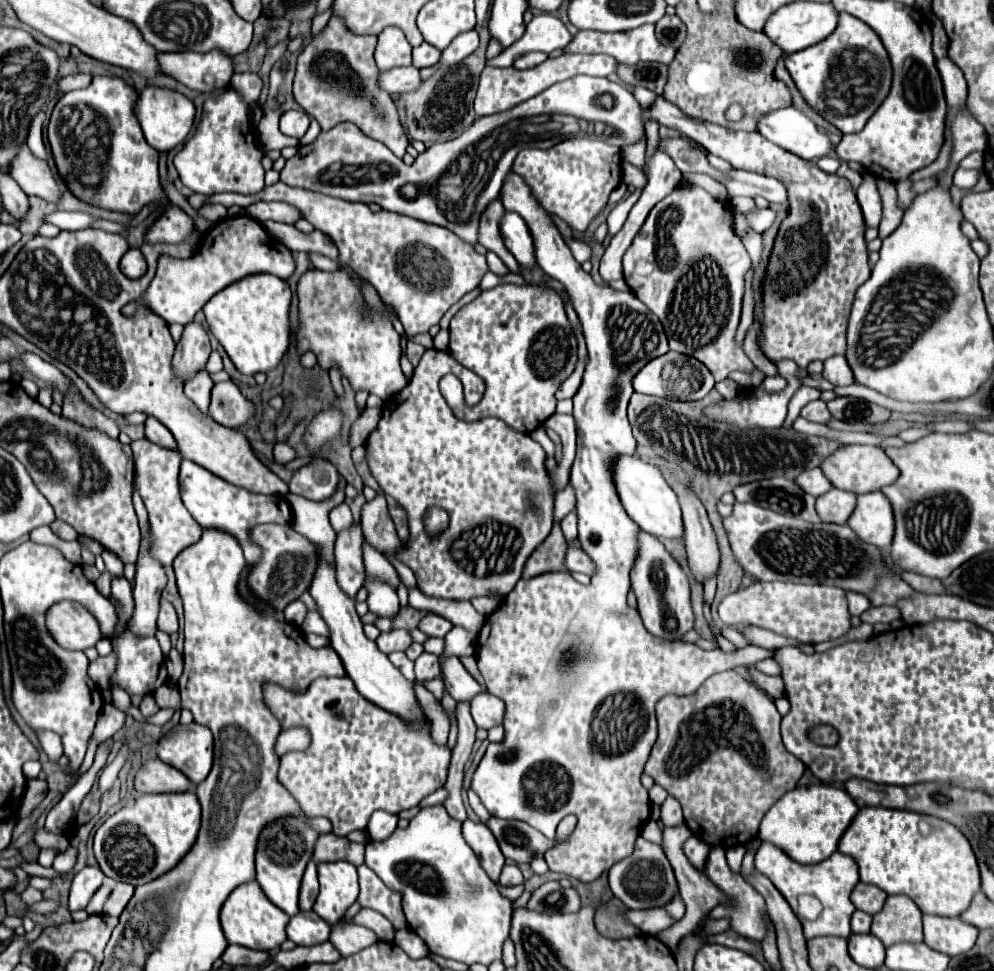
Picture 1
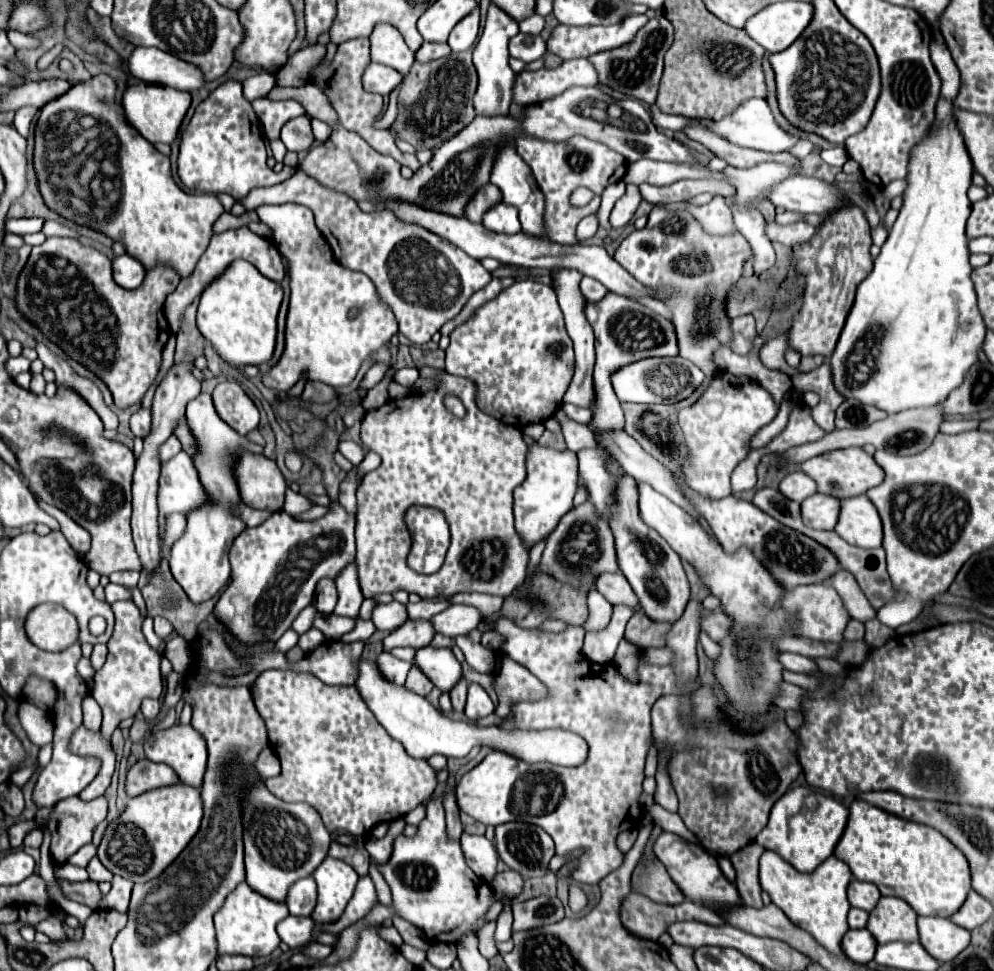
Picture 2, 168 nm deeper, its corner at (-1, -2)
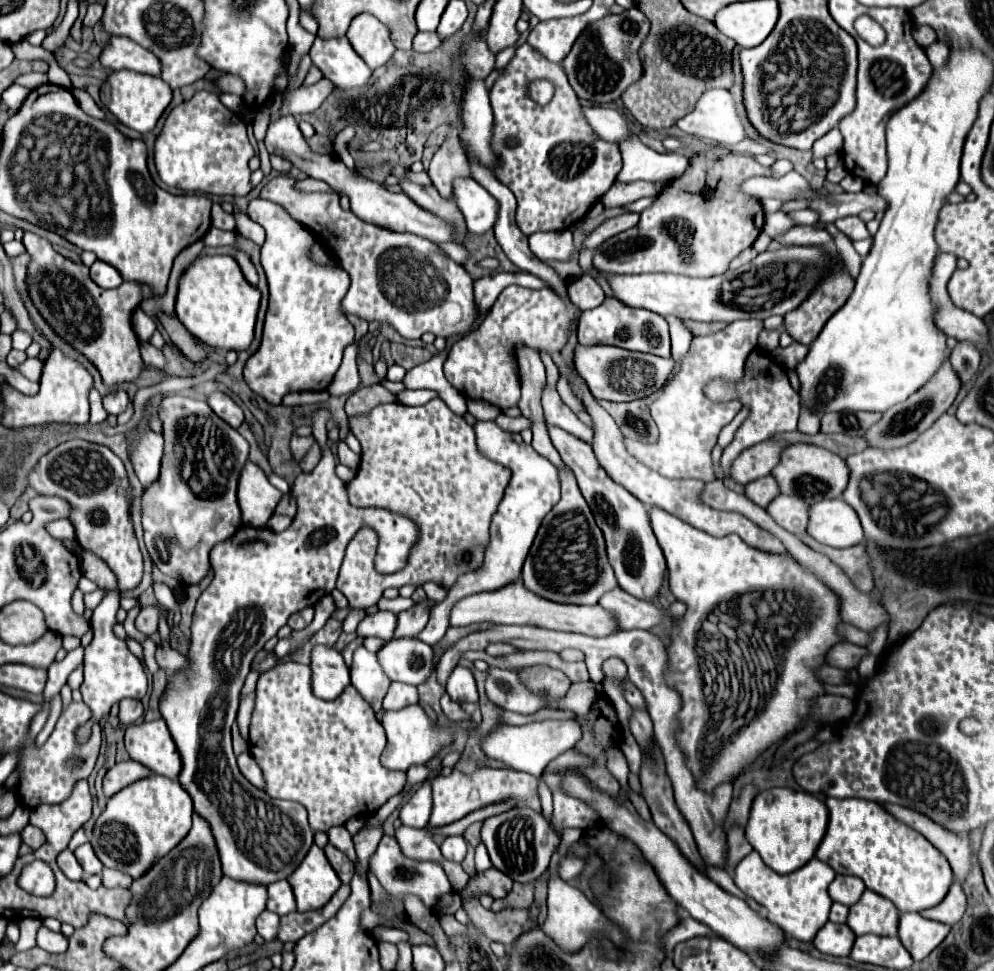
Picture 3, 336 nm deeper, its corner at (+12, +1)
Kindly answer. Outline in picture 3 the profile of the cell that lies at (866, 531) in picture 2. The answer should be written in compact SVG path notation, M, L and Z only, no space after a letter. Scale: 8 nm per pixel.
M824 499L810 507L808 533L830 547L852 547L864 541L862 525L844 499Z

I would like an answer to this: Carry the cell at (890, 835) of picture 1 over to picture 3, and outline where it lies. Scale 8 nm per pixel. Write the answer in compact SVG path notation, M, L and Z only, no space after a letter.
M830 797L824 803L830 811L830 819L828 819L828 831L816 851L816 857L820 861L834 867L836 873L860 877L870 891L874 891L882 897L888 897L902 913L904 911L918 913L918 911L924 911L924 909L930 909L930 907L936 907L938 903L942 903L942 899L946 897L946 893L952 885L952 869L950 869L946 857L924 835L910 829L902 821L894 819L888 811L884 811L882 805L878 805L874 801Z

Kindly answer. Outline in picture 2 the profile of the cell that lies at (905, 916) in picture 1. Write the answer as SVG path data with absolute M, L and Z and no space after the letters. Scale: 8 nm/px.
M883 896L875 910L869 912L867 930L873 934L877 944L887 944L893 940L917 942L917 914L901 898Z

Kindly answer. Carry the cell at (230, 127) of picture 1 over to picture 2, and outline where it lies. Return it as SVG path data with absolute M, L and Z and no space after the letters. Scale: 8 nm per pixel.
M229 80L217 86L207 100L203 100L191 122L181 134L177 174L179 180L191 188L209 194L231 194L235 200L245 198L253 188L267 188L290 178L295 168L284 166L282 172L275 173L267 166L267 152L257 116L251 104L243 98L241 82Z

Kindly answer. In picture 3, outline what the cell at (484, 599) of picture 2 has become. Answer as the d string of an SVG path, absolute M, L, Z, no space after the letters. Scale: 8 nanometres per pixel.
M426 583L424 585L424 591L429 599L440 603L447 596L448 590L445 587L436 585L436 583Z

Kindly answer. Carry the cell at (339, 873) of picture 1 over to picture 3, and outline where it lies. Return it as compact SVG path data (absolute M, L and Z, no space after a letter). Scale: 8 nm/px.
M314 845L298 869L288 877L294 889L298 911L320 909L342 885L336 871L328 863L324 851Z

